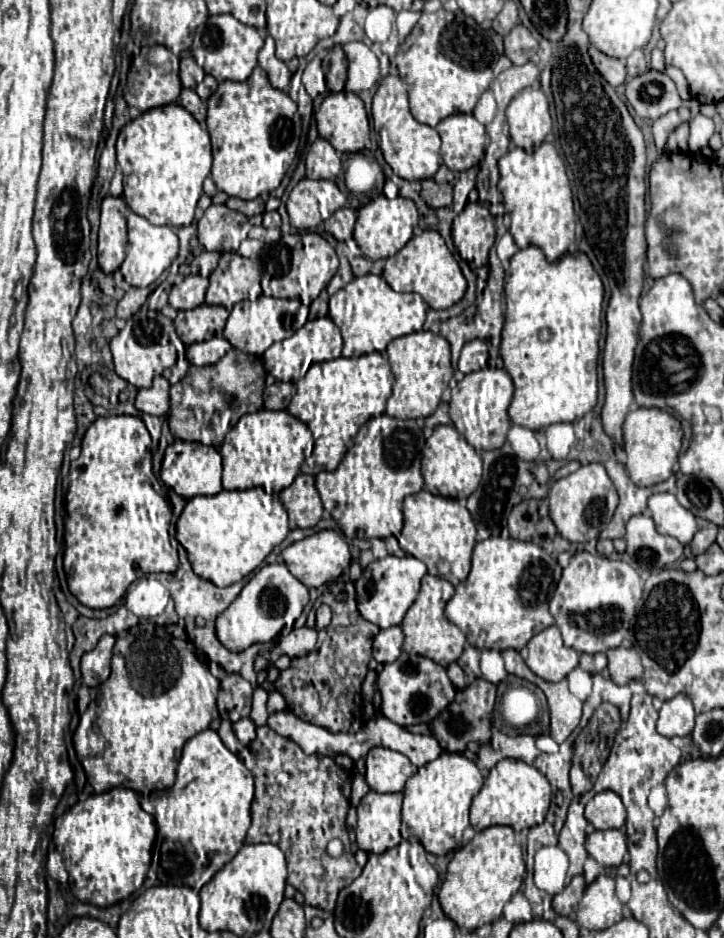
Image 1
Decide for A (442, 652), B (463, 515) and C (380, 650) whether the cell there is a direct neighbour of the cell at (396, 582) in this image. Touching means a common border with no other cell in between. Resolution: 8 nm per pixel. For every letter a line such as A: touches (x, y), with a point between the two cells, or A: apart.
A: touches (413, 600)
B: touches (419, 559)
C: touches (390, 627)

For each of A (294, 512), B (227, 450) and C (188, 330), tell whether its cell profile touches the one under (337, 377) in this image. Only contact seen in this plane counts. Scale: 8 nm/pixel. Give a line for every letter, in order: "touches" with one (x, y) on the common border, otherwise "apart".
A: touches (308, 474)
B: touches (311, 433)
C: apart

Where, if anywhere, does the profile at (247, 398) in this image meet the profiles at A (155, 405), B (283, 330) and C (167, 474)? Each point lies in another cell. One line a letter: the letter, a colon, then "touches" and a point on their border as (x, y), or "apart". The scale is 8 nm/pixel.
A: touches (169, 401)
B: touches (246, 353)
C: touches (196, 441)

